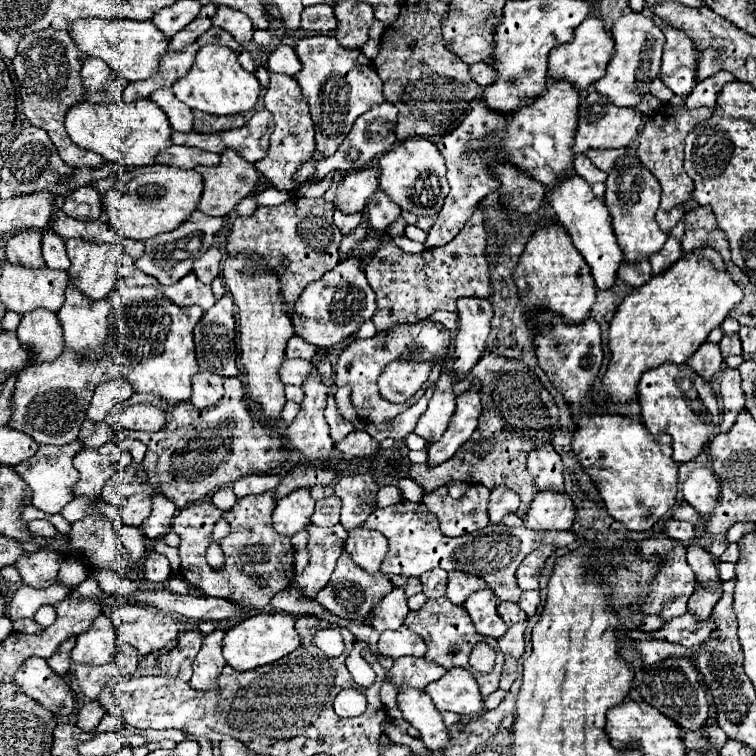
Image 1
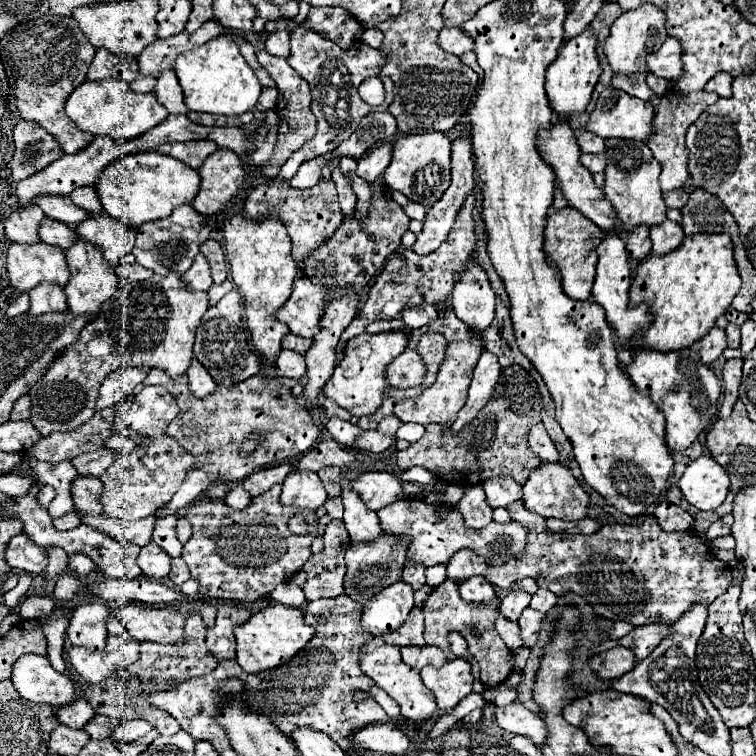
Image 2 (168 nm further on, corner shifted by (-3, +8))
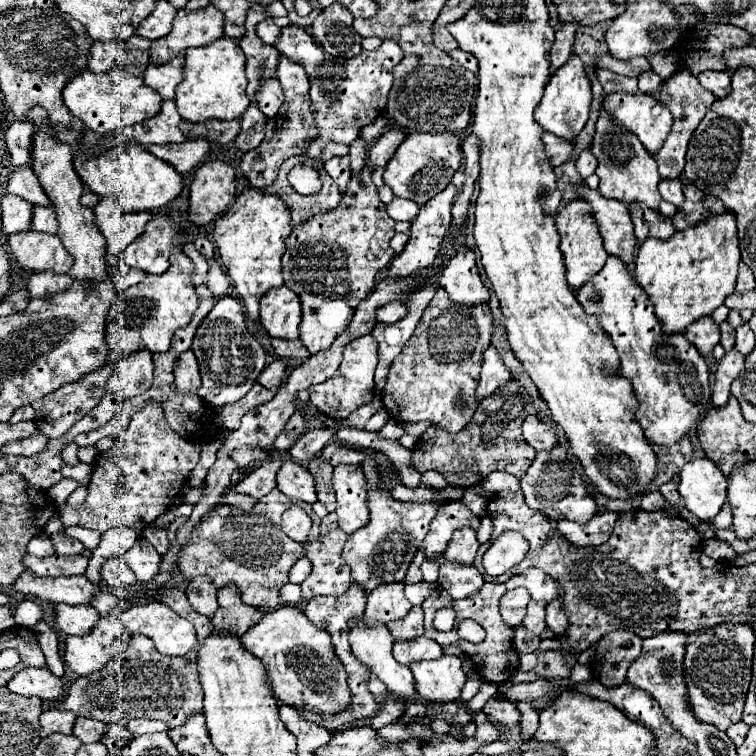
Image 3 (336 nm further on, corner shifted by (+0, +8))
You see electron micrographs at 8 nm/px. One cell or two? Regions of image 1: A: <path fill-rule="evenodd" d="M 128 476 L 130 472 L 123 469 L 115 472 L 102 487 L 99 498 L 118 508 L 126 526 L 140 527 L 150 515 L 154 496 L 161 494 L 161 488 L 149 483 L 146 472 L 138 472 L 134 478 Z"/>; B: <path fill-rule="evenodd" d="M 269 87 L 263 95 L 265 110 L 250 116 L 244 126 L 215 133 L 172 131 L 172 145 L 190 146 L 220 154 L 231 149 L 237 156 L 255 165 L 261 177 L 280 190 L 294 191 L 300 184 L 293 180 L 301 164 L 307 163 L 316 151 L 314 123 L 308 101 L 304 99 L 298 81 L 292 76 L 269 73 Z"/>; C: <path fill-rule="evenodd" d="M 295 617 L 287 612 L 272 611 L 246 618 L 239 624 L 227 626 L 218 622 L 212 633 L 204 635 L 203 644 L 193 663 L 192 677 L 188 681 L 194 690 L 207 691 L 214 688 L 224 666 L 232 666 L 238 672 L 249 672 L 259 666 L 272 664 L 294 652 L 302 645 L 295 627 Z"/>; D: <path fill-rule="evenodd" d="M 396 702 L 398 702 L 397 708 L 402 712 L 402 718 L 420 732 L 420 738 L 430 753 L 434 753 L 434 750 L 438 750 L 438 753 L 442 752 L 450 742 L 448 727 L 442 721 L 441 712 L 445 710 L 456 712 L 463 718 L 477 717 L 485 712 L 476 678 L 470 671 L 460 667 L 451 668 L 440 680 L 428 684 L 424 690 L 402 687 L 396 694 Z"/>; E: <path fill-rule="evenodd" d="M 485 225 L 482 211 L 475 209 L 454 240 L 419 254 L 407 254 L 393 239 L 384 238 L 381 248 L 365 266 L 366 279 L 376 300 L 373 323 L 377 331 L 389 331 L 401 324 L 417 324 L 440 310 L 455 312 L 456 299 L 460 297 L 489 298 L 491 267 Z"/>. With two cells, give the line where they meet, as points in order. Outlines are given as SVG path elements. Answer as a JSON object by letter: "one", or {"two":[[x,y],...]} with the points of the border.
{"A":"one","B":{"two":[[265,109],[273,116],[274,128],[269,138],[266,154],[254,164]]},"C":{"two":[[228,627],[222,639],[222,655],[227,664]]},"D":{"two":[[422,691],[431,699],[431,702],[440,713]]},"E":"one"}

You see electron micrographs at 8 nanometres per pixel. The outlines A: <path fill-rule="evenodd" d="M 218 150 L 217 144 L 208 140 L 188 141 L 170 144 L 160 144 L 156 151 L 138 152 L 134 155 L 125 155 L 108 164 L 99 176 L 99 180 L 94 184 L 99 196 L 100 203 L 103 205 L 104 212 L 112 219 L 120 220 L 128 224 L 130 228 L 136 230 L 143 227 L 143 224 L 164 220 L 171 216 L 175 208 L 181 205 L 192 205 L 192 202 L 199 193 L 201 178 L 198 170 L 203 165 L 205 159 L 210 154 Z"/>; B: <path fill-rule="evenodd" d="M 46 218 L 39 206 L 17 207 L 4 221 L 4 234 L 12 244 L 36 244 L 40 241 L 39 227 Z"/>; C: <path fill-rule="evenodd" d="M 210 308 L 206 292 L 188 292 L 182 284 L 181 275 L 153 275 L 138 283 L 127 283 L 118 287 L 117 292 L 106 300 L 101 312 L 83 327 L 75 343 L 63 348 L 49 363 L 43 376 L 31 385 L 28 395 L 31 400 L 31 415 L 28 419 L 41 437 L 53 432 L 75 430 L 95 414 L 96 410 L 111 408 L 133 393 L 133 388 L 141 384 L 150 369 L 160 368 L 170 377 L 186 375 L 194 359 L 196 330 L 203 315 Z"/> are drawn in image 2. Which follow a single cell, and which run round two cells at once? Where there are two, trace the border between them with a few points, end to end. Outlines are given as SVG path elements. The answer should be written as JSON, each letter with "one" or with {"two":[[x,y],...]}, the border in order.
{"A":{"two":[[156,151],[158,150],[161,153],[180,159],[197,171]]},"B":"one","C":{"two":[[149,369],[144,364],[122,365],[115,369],[99,385],[96,409]]}}

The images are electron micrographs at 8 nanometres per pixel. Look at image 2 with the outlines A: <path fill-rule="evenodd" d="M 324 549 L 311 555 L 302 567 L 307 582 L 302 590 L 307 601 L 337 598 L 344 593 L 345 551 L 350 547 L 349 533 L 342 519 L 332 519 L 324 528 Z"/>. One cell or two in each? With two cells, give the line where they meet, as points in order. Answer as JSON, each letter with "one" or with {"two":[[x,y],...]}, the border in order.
{"A":"one"}

